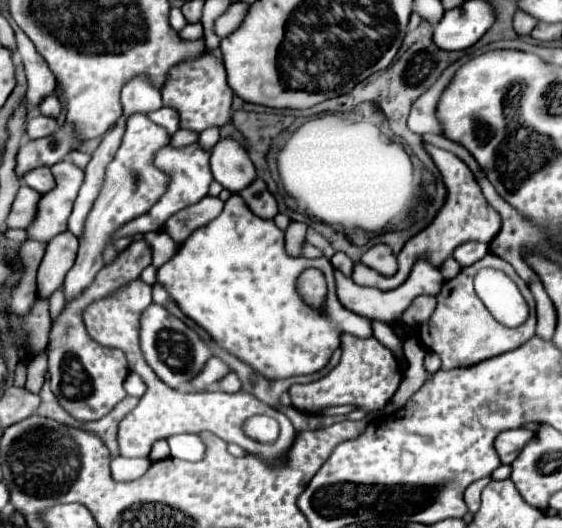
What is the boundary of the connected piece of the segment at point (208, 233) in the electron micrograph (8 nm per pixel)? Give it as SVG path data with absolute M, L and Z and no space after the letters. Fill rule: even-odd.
M233 193L229 201L225 203L225 209L219 217L209 221L209 225L197 229L183 241L177 249L177 253L157 269L157 283L171 293L173 301L179 305L179 309L193 319L199 327L203 327L211 339L225 349L227 353L235 355L245 365L253 367L261 377L267 379L287 379L293 375L307 375L313 371L323 369L333 351L339 347L339 335L351 333L359 337L373 335L371 321L351 313L347 307L341 305L335 293L335 269L329 263L327 257L319 259L305 259L305 257L291 257L285 251L285 233L271 221L255 217L251 209L245 205L245 201ZM307 267L317 267L327 277L327 315L319 315L311 307L307 307L297 291L295 281L299 273Z

